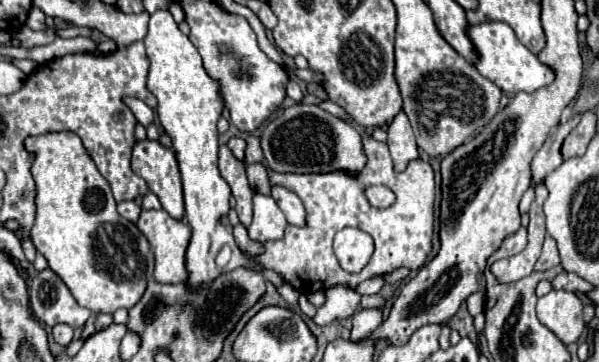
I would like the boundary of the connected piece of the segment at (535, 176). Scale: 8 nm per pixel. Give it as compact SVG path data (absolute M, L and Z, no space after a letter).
M580 115L568 119L564 125L558 125L546 139L546 143L540 147L540 151L536 153L536 157L532 159L532 183L540 185L544 181L544 177L554 171L556 167L560 167L562 163L562 155L560 155L560 145L564 141L564 137L576 127Z

